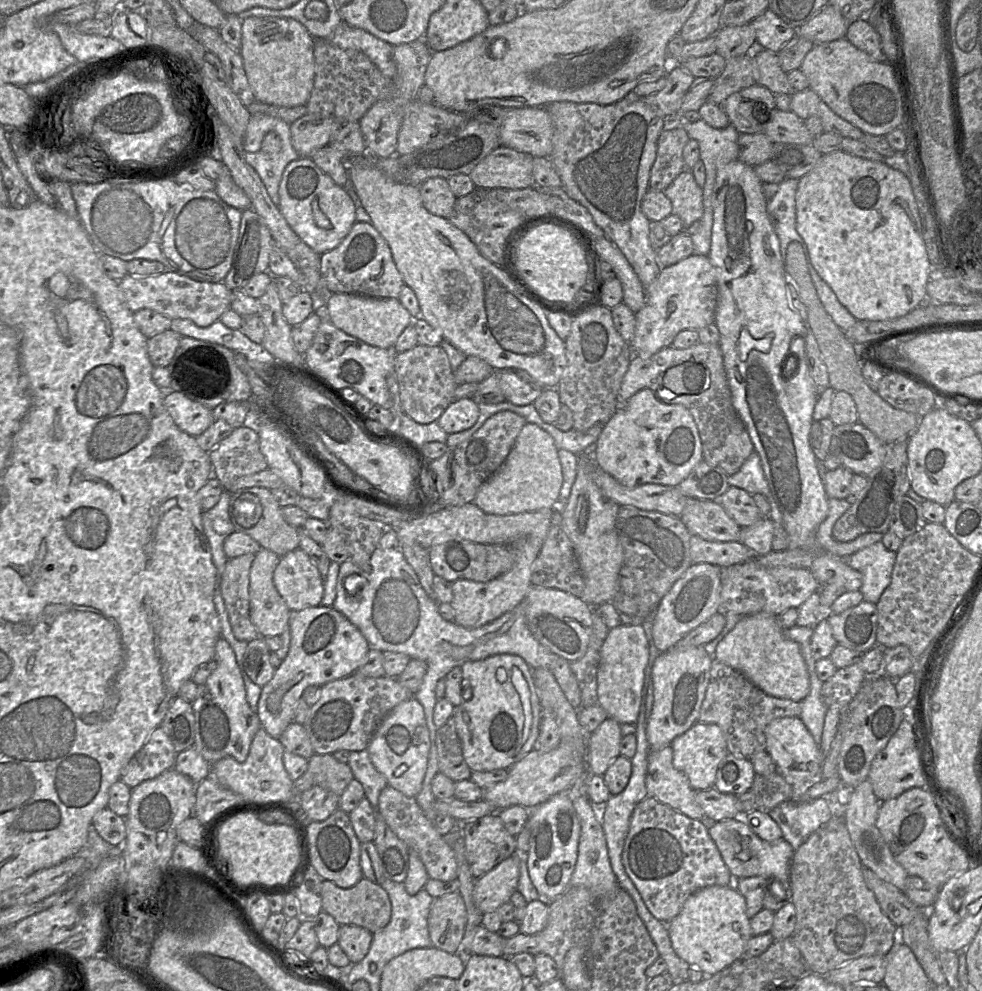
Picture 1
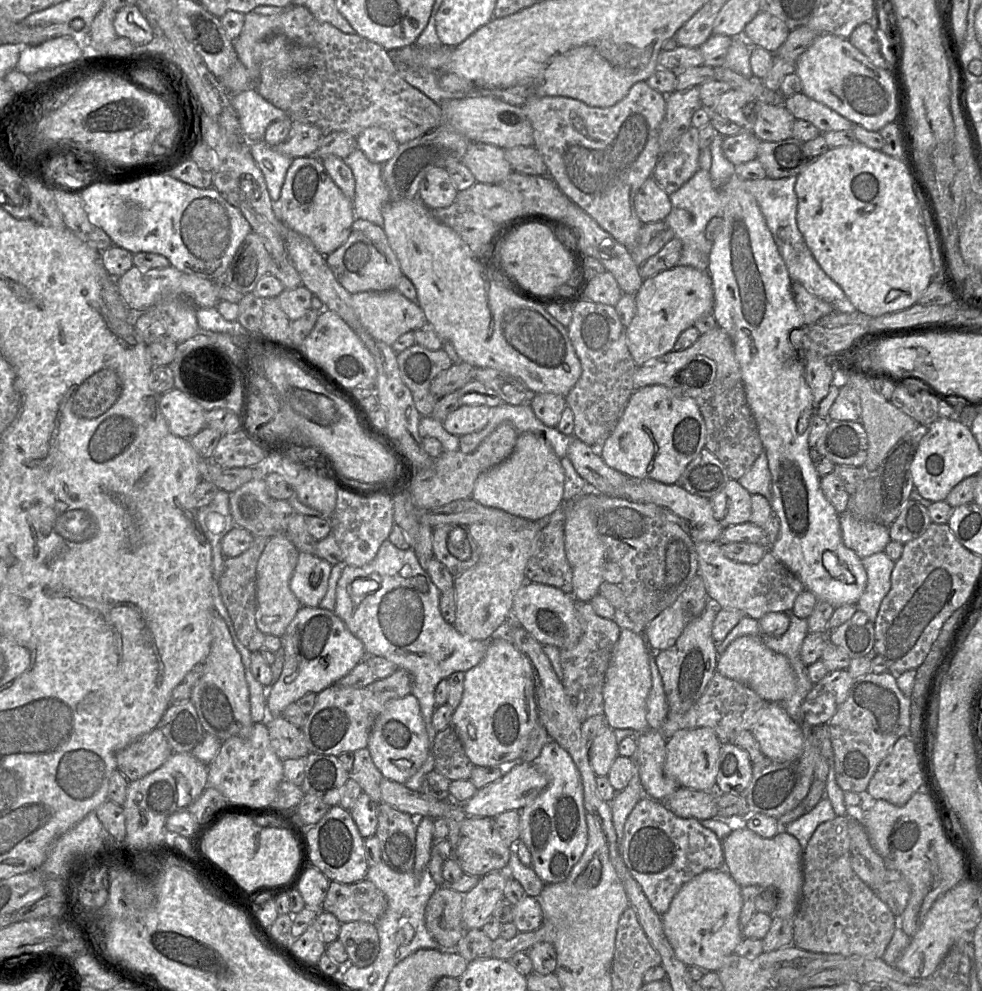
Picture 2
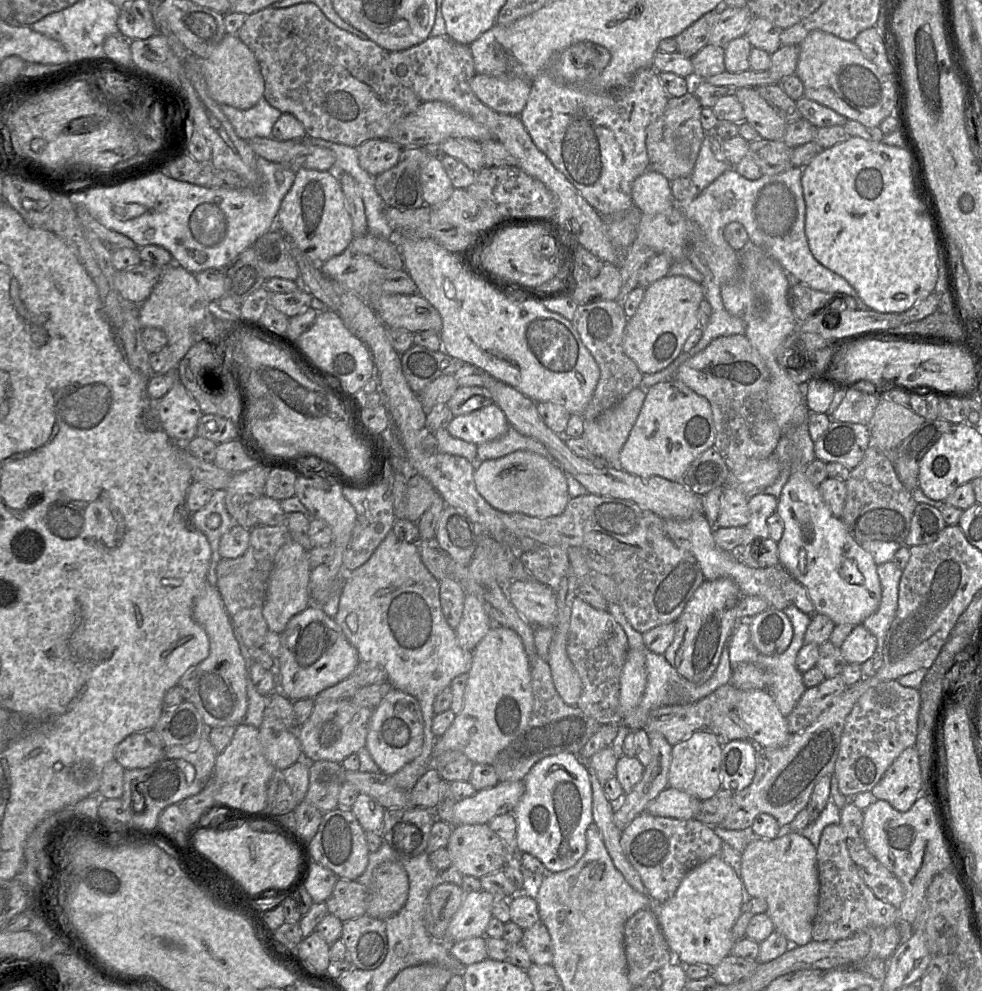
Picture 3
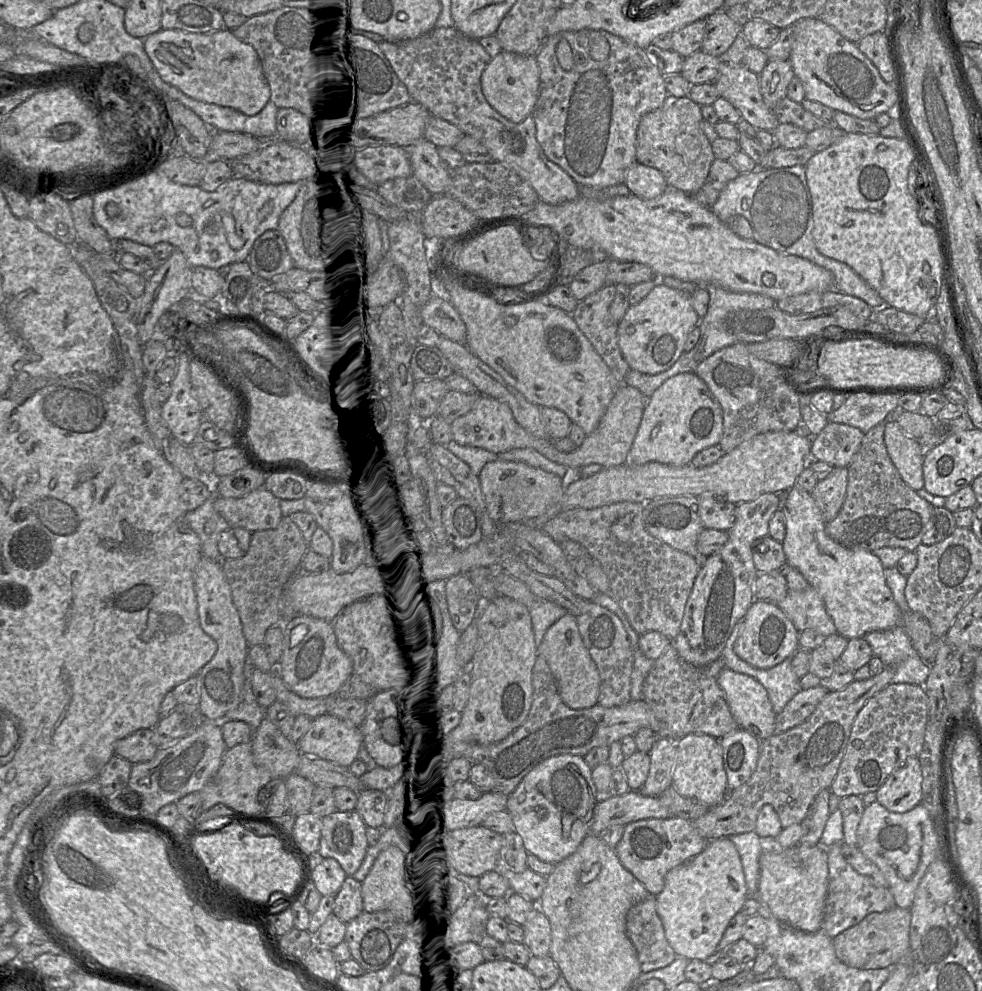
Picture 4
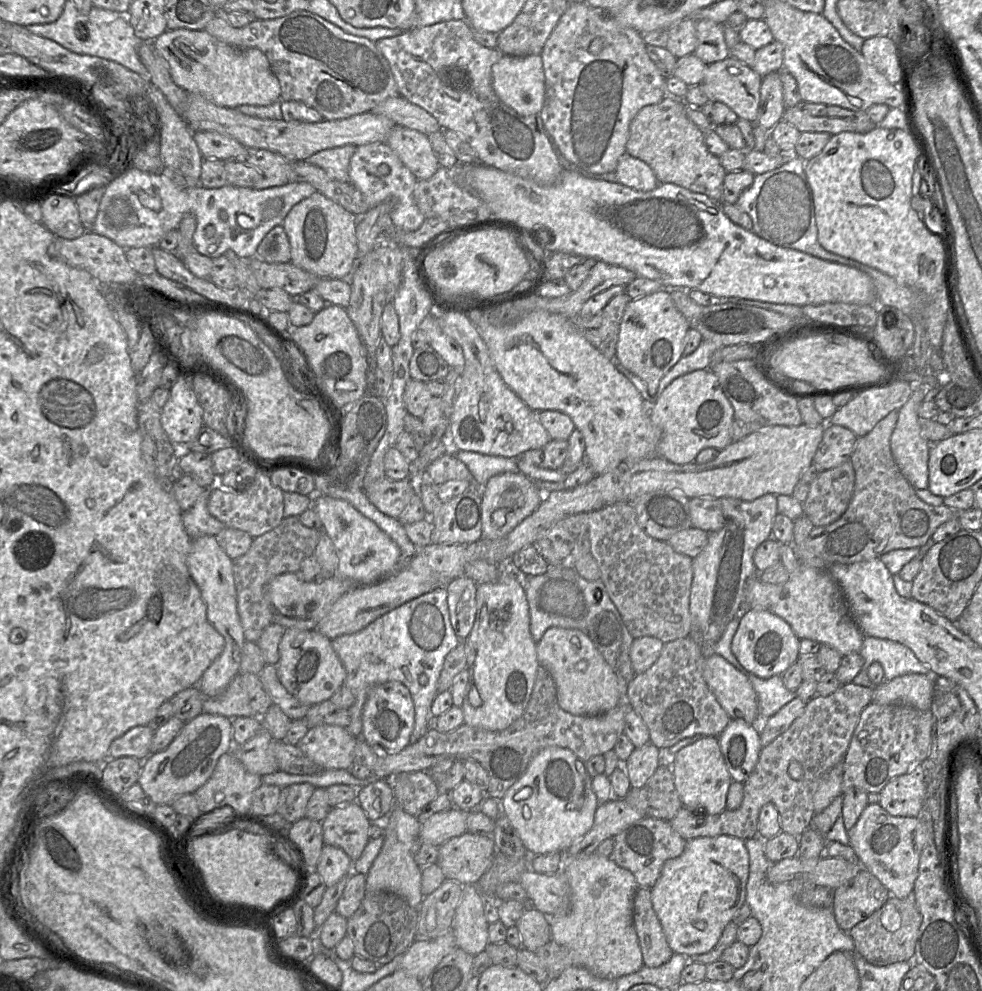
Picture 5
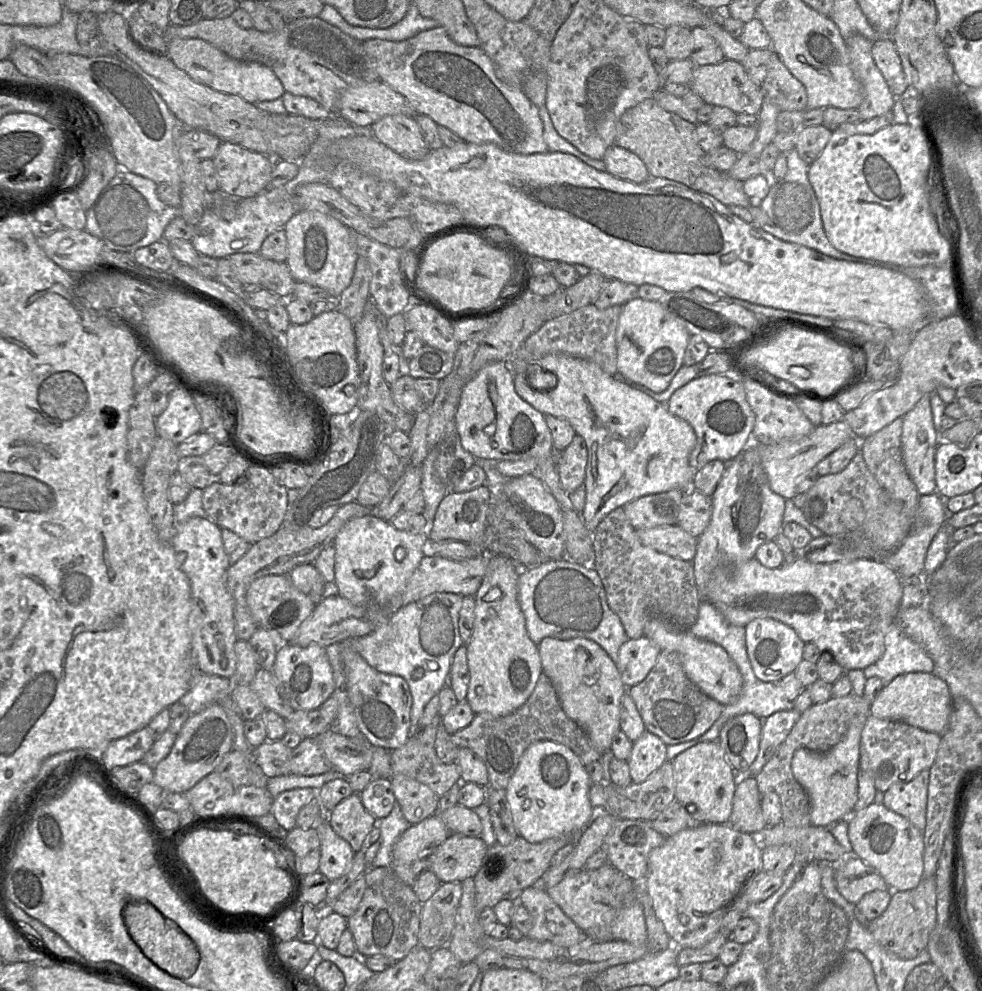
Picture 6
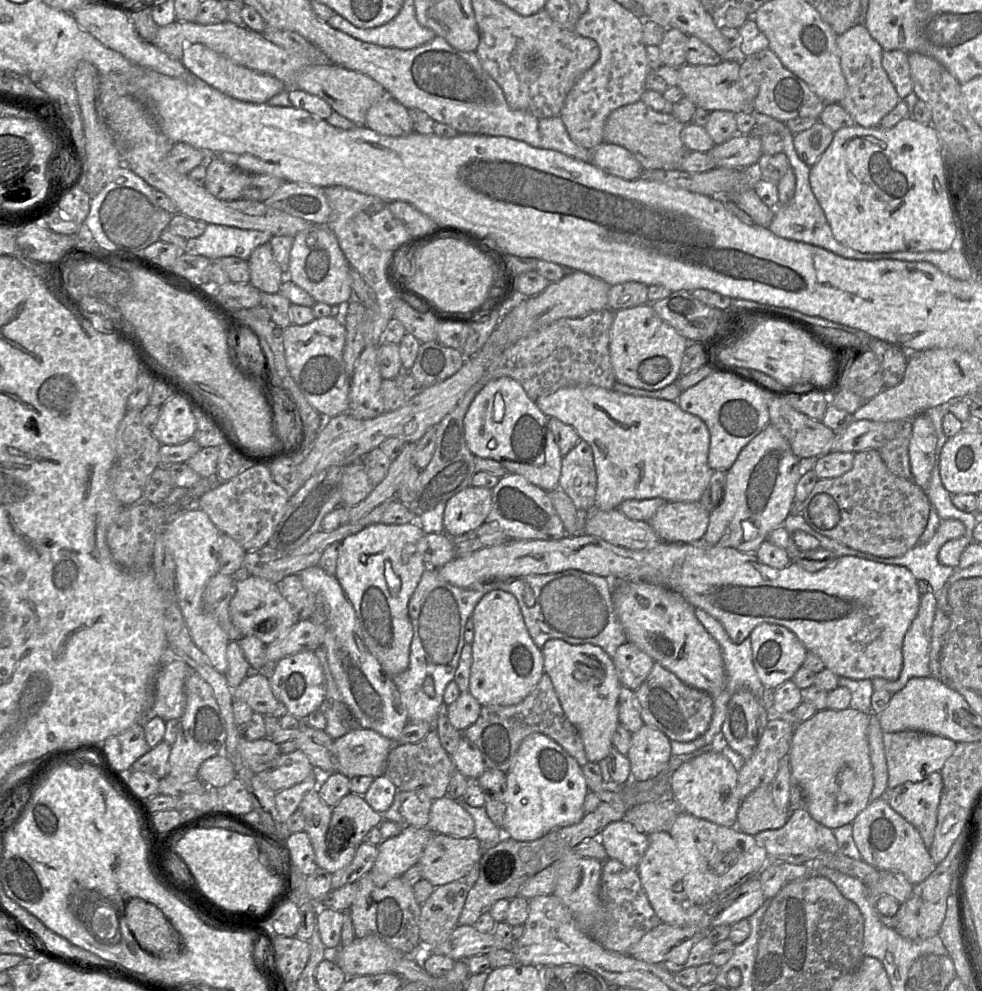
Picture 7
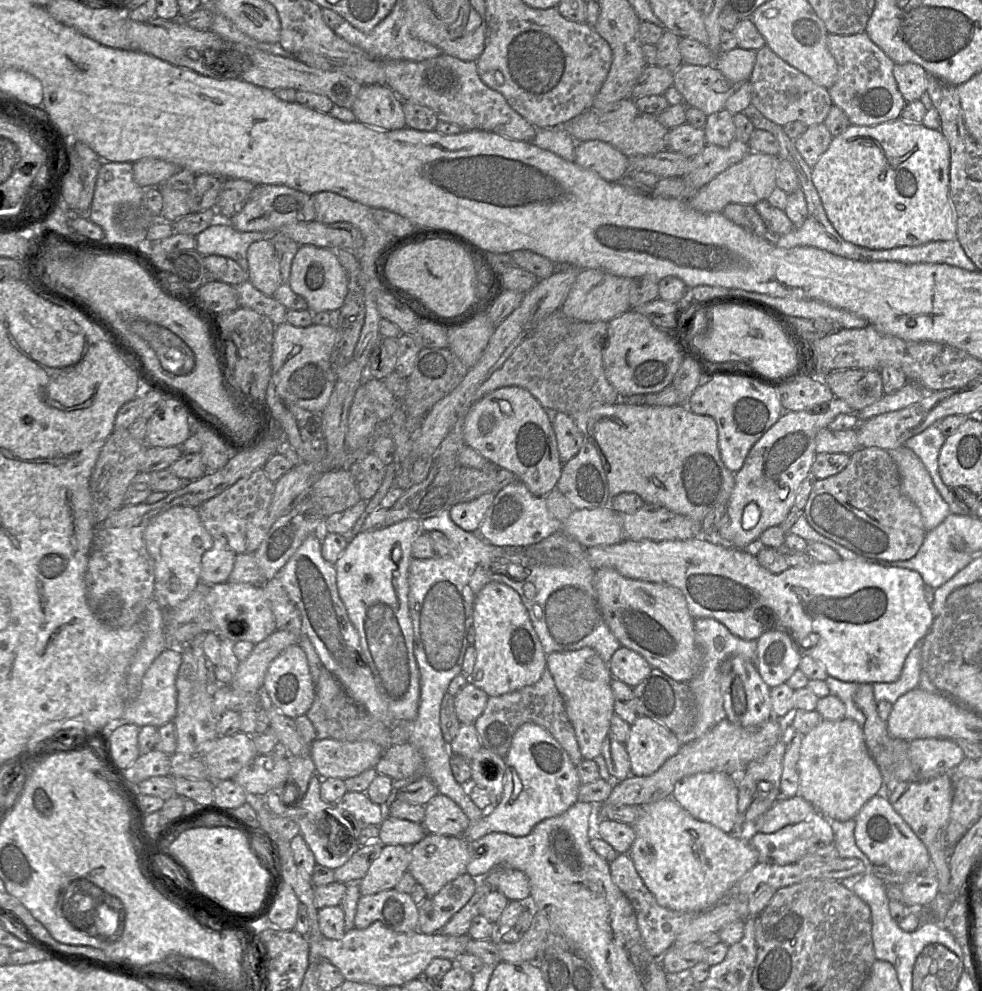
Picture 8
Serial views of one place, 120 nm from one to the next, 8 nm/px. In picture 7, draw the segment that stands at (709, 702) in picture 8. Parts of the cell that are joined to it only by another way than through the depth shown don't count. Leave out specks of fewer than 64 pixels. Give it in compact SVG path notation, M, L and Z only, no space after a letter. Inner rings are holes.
M695 608L695 615L700 623L704 626L704 628L708 631L708 633L718 642L722 657L724 661L725 671L726 671L726 687L722 690L717 696L714 696L714 710L710 725L706 732L701 735L700 737L696 738L690 742L678 742L678 741L671 741L671 754L675 755L682 755L682 754L689 754L695 751L700 750L703 747L709 747L712 743L713 738L721 731L722 724L725 719L726 715L726 708L727 704L731 698L731 696L738 691L739 689L747 689L749 690L759 701L759 703L766 709L770 718L779 718L783 719L792 725L797 725L799 722L794 716L793 712L784 712L784 713L776 713L774 710L774 697L773 691L774 689L770 689L765 687L765 685L761 682L758 674L755 670L752 661L752 647L751 647L751 639L747 637L741 644L735 644L729 635L727 634L723 625L707 613L705 610L701 608Z

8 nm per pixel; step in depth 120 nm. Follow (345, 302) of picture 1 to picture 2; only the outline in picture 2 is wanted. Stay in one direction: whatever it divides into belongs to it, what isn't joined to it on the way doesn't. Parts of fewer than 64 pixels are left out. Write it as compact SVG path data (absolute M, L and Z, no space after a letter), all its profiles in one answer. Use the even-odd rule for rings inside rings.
M396 289L383 292L359 292L352 294L353 307L361 324L376 340L392 345L402 334L415 331L426 322L426 316L418 303L407 299Z

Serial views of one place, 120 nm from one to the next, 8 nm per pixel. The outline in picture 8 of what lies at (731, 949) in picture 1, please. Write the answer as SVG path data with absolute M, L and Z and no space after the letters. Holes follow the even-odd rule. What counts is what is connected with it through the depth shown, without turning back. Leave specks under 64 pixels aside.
M672 798L639 806L639 818L630 825L636 837L627 855L664 908L691 913L708 910L758 863L758 852L745 835L727 834L695 819Z

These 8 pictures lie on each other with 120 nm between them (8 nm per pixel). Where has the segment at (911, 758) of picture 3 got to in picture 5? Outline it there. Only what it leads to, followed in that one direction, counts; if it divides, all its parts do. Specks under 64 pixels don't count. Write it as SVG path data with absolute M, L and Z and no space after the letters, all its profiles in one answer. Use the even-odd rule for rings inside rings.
M913 766L907 773L890 780L879 793L880 806L892 816L921 816L926 783L924 767Z

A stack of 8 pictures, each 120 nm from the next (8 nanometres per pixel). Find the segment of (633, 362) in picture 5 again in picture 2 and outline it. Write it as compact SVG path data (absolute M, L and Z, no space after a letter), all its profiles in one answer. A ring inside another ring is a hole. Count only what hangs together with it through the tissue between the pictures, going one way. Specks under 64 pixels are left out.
M677 264L643 281L635 294L635 315L626 327L628 350L636 366L674 349L679 335L702 315L712 313L712 281L708 271Z

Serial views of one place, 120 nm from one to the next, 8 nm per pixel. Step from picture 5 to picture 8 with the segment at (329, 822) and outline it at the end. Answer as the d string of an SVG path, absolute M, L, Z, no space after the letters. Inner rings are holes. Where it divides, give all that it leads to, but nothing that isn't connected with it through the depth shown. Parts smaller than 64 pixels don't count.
M347 791L336 803L336 808L342 817L349 821L349 831L356 841L359 840L360 831L367 826L379 826L387 816L385 808L372 802L366 792Z

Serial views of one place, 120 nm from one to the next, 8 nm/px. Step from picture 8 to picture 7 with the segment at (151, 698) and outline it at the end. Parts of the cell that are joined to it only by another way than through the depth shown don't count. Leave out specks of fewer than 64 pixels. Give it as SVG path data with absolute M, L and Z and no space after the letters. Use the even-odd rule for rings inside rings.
M179 658L162 667L155 682L153 716L165 722L182 717L186 706L184 684L191 673L190 666Z

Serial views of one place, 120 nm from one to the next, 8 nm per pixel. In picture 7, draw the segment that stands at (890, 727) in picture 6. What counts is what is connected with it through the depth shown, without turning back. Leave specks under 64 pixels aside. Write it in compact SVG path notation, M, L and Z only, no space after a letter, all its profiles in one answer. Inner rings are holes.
M914 730L884 732L883 743L888 768L888 787L891 789L905 782L921 782L931 773L940 772L957 745L949 738Z

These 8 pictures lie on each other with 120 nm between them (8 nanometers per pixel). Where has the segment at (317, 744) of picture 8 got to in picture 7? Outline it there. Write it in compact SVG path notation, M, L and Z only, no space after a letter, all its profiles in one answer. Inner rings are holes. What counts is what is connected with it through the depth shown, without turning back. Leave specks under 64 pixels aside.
M352 727L348 733L334 740L338 758L338 772L353 778L384 775L386 760L394 742L374 730Z

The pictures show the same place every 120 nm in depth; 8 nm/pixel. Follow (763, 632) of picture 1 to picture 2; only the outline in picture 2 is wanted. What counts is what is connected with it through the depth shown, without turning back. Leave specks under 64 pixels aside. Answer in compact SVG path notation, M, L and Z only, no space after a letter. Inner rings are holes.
M757 636L735 639L719 656L717 671L727 678L748 686L767 702L785 701L795 691L795 674L788 659L768 648Z

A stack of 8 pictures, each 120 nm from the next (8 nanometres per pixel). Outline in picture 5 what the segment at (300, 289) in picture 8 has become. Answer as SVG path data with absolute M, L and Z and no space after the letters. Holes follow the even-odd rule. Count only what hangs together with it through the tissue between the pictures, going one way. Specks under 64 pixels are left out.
M316 191L294 205L282 227L288 237L291 263L320 278L347 279L354 271L358 217Z

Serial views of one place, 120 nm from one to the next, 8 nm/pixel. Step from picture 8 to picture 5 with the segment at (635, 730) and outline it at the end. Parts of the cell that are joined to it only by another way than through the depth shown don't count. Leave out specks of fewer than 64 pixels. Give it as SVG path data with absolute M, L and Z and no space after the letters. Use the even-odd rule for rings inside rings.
M651 742L635 748L622 763L631 788L641 788L653 776L663 761L662 751Z

